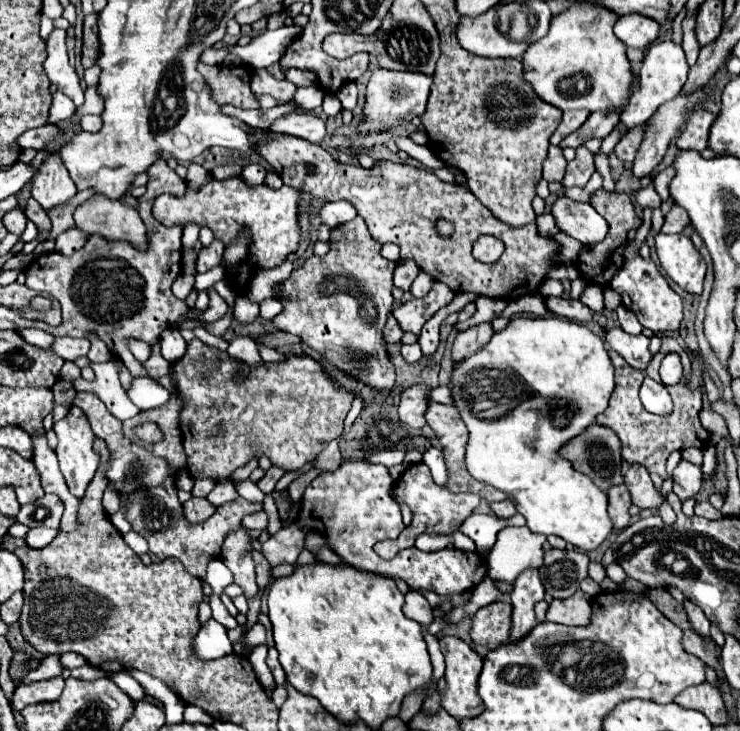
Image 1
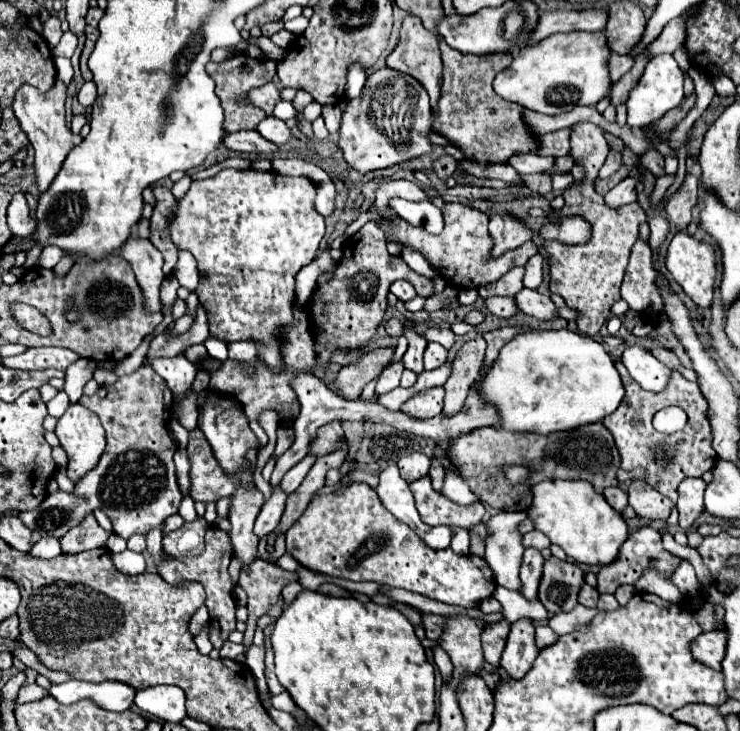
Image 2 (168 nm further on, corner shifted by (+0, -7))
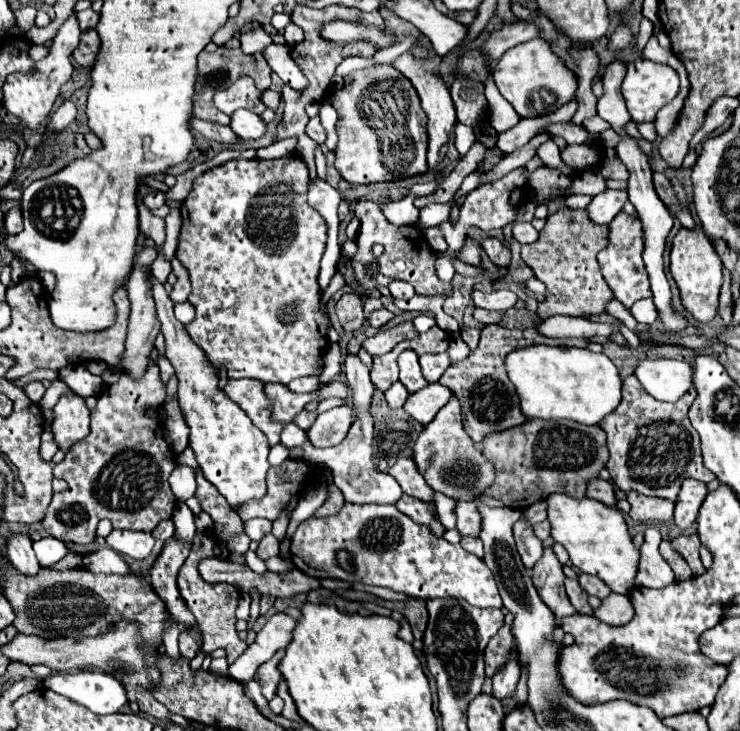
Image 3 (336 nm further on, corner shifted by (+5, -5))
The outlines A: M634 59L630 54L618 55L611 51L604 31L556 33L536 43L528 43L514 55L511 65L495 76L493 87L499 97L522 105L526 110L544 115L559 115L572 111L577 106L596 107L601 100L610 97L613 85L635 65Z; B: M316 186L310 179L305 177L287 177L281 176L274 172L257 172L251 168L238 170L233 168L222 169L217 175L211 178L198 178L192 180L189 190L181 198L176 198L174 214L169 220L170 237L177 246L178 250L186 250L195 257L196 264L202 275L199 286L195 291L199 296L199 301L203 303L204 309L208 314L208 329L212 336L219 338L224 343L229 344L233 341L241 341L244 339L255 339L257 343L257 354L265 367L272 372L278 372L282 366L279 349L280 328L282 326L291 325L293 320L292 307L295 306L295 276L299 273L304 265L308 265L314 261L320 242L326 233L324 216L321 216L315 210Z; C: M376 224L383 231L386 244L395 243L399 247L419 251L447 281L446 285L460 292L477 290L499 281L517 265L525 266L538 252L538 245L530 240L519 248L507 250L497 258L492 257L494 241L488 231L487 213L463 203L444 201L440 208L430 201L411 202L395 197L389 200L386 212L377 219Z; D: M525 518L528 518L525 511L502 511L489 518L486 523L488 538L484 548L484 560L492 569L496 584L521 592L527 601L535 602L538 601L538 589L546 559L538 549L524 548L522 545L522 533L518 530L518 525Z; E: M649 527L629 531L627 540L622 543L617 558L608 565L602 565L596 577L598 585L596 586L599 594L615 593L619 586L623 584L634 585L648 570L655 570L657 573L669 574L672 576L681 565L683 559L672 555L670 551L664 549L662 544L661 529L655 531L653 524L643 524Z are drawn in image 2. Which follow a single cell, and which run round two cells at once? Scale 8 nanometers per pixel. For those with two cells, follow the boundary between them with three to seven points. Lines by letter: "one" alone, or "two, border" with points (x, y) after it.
A: two, border (612, 51), (606, 61), (606, 66), (608, 68), (608, 76), (613, 84)
B: one
C: two, border (388, 206), (407, 221), (420, 225), (434, 234), (443, 228), (440, 208)
D: two, border (525, 548), (518, 572), (520, 591)
E: one

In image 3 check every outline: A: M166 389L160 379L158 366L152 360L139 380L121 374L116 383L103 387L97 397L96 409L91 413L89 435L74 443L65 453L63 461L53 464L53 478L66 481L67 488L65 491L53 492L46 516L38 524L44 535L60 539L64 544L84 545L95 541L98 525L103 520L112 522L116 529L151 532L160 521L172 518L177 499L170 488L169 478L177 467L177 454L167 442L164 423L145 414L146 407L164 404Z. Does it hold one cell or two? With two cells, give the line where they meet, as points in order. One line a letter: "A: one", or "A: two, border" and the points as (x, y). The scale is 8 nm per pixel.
A: one

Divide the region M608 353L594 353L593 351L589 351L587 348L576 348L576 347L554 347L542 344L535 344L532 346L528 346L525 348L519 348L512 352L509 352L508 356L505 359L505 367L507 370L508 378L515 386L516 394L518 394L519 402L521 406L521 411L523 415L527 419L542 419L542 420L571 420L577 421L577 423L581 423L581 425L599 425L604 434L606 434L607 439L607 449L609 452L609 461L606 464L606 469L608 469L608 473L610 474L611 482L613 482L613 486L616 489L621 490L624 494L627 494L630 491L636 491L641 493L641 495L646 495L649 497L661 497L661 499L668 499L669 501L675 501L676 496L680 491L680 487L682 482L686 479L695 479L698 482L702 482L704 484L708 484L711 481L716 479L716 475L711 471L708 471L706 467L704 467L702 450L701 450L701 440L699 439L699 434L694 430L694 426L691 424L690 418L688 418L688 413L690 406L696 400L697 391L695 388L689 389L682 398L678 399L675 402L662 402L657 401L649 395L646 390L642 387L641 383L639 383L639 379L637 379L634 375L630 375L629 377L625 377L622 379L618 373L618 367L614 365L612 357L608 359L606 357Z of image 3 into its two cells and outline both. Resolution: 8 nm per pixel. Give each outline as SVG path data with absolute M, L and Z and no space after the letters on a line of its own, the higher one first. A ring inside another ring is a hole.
M542 344L509 352L505 359L505 367L508 378L515 386L523 415L527 419L571 420L577 421L581 425L599 425L604 417L618 408L622 399L623 379L618 373L618 367L614 365L612 357L608 359L607 354L606 351L594 353L587 348L549 347Z
M634 375L623 379L620 405L599 423L606 434L609 452L605 468L616 489L624 494L636 491L641 495L675 501L686 479L708 484L717 478L704 467L701 440L688 418L696 396L697 391L692 388L678 401L657 401Z

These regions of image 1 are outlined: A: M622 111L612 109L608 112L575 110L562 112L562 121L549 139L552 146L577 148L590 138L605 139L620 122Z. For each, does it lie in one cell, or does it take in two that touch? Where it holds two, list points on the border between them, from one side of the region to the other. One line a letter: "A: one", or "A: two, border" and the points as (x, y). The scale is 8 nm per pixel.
A: two, border (591, 114), (576, 130), (560, 144)

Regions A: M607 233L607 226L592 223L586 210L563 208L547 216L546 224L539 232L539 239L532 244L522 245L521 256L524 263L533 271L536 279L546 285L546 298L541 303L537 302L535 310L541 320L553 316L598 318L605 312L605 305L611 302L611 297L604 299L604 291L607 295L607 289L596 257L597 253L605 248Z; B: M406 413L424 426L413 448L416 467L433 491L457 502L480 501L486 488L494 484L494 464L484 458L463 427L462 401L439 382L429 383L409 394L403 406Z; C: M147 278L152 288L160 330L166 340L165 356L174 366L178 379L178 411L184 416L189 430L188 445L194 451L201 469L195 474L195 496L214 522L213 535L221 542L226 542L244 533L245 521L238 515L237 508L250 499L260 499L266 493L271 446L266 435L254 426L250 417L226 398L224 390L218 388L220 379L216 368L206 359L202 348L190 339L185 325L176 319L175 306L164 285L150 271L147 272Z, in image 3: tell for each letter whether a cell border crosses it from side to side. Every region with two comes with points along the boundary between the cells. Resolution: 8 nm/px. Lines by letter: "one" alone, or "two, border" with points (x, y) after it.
A: one
B: two, border (453, 394), (438, 410), (425, 426)
C: two, border (201, 471), (203, 476), (236, 510)

